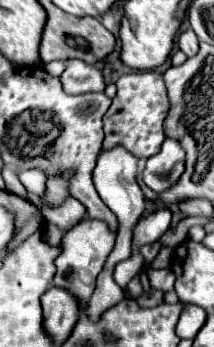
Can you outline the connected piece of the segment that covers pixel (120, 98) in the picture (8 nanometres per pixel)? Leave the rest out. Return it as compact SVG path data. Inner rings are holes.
M136 71L130 75L124 75L116 81L118 93L112 99L110 109L104 115L104 143L102 149L110 149L114 145L126 147L134 157L152 157L160 151L164 137L162 123L168 115L168 95L164 79L158 71Z

